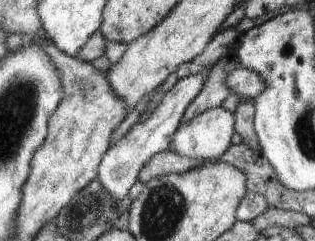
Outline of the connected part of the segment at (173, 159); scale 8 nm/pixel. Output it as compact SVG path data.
M170 149L154 155L142 168L138 175L138 181L146 184L149 180L172 173L183 173L193 169L199 164L206 164L203 160L193 160L180 156Z

